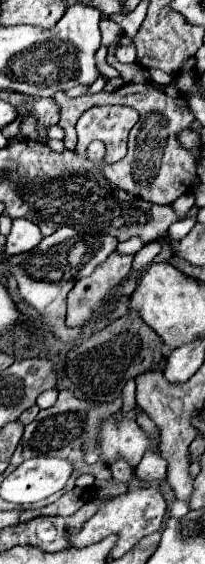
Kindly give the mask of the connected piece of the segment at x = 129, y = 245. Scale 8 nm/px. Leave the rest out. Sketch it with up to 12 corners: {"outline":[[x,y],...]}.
{"outline":[[138,237],[120,243],[120,255],[134,255],[142,247]]}

